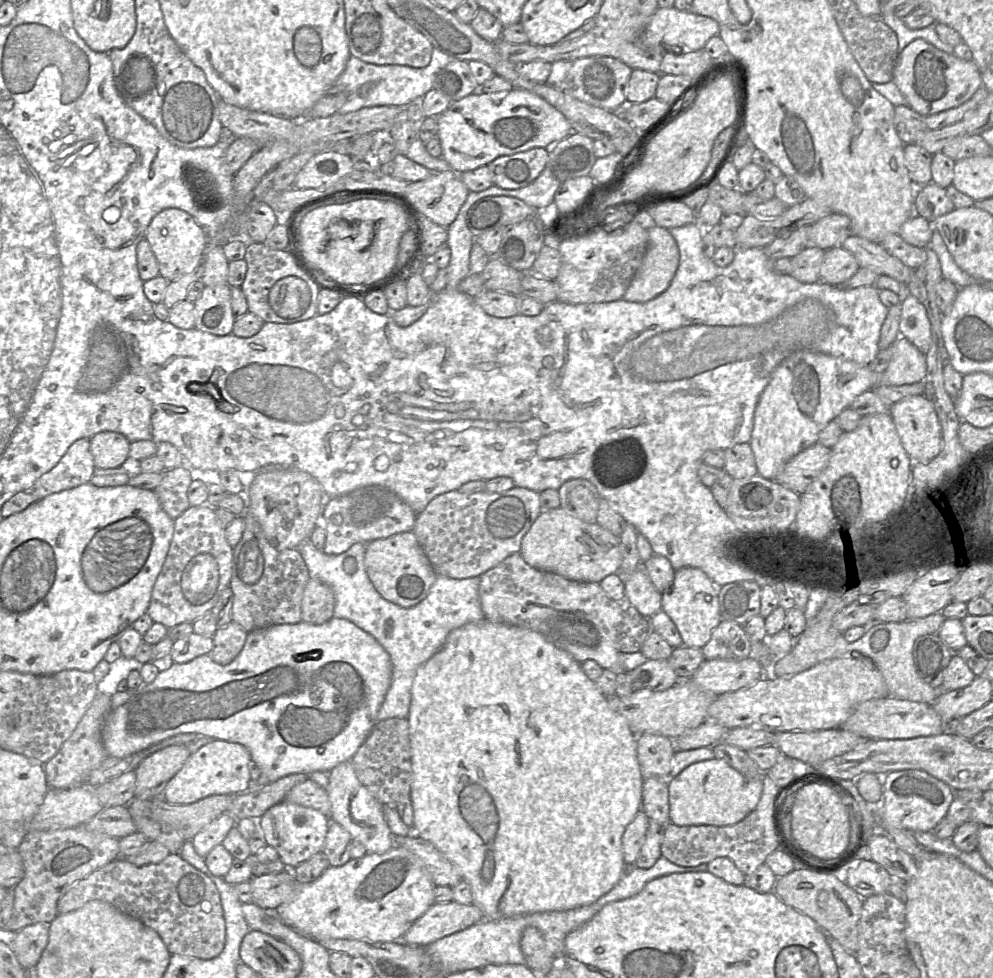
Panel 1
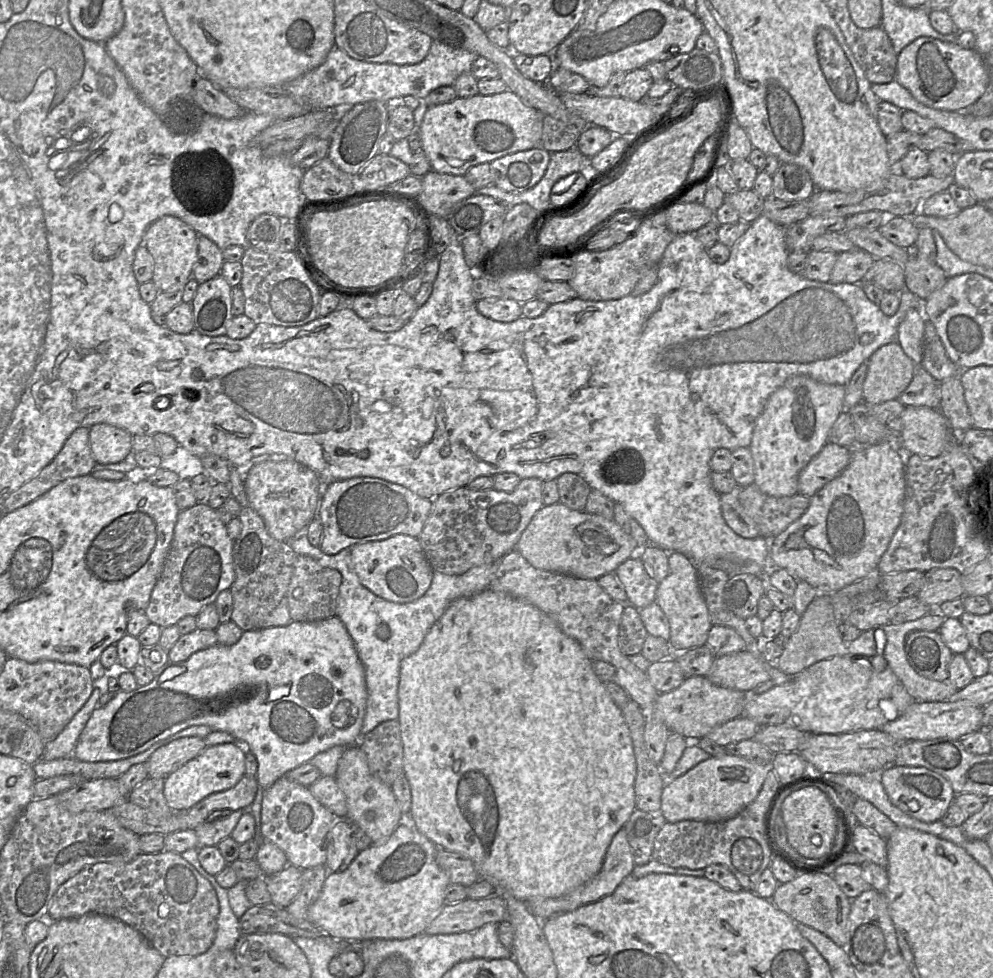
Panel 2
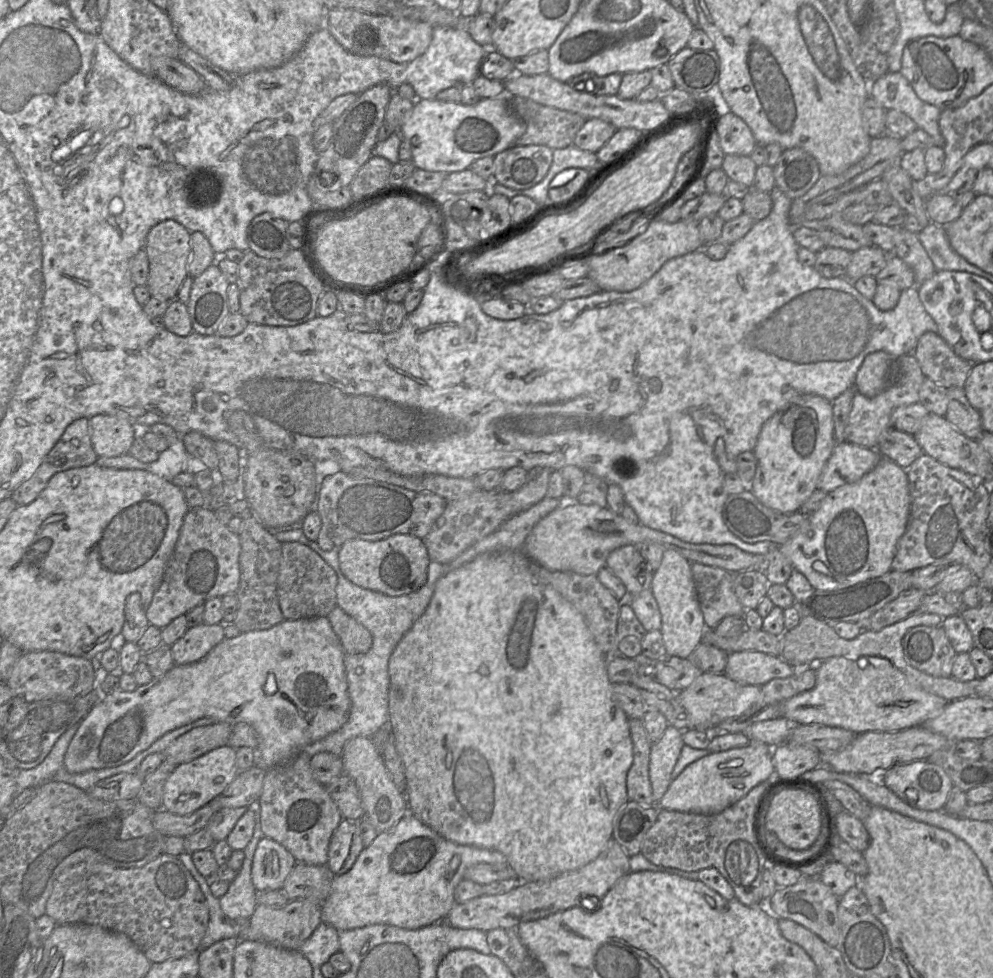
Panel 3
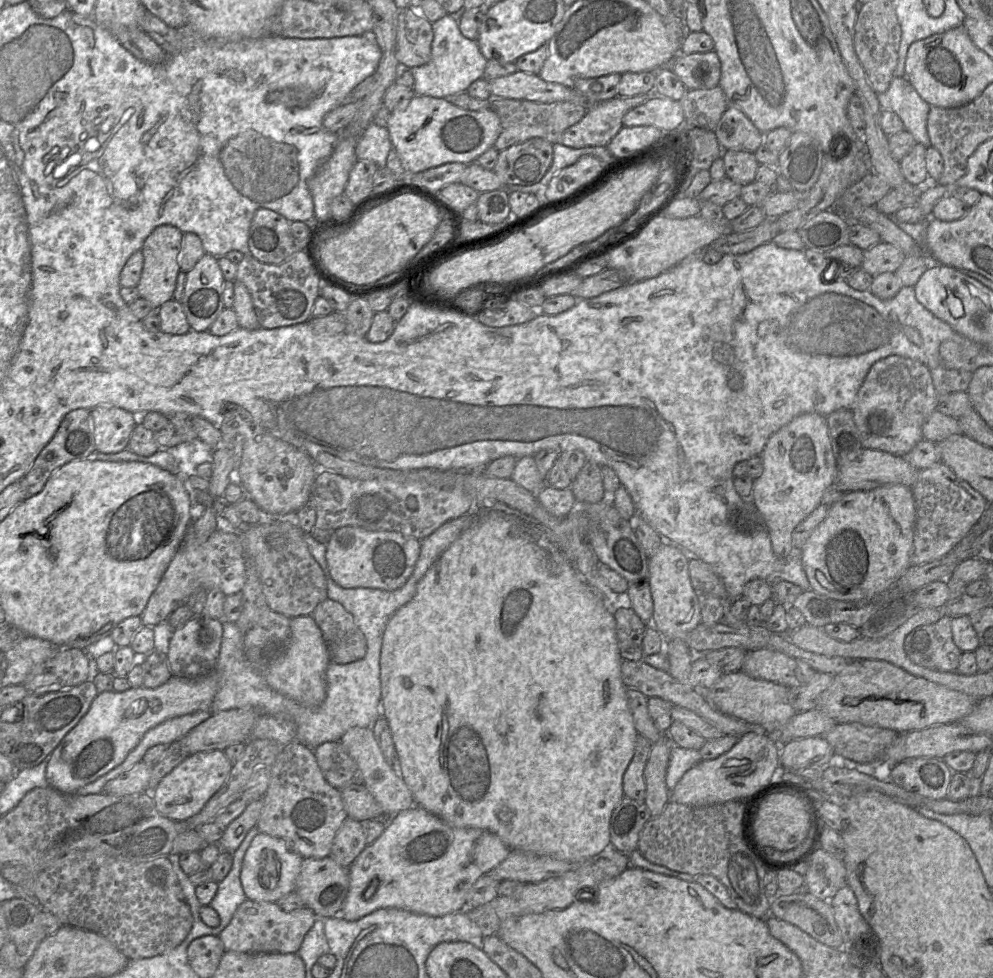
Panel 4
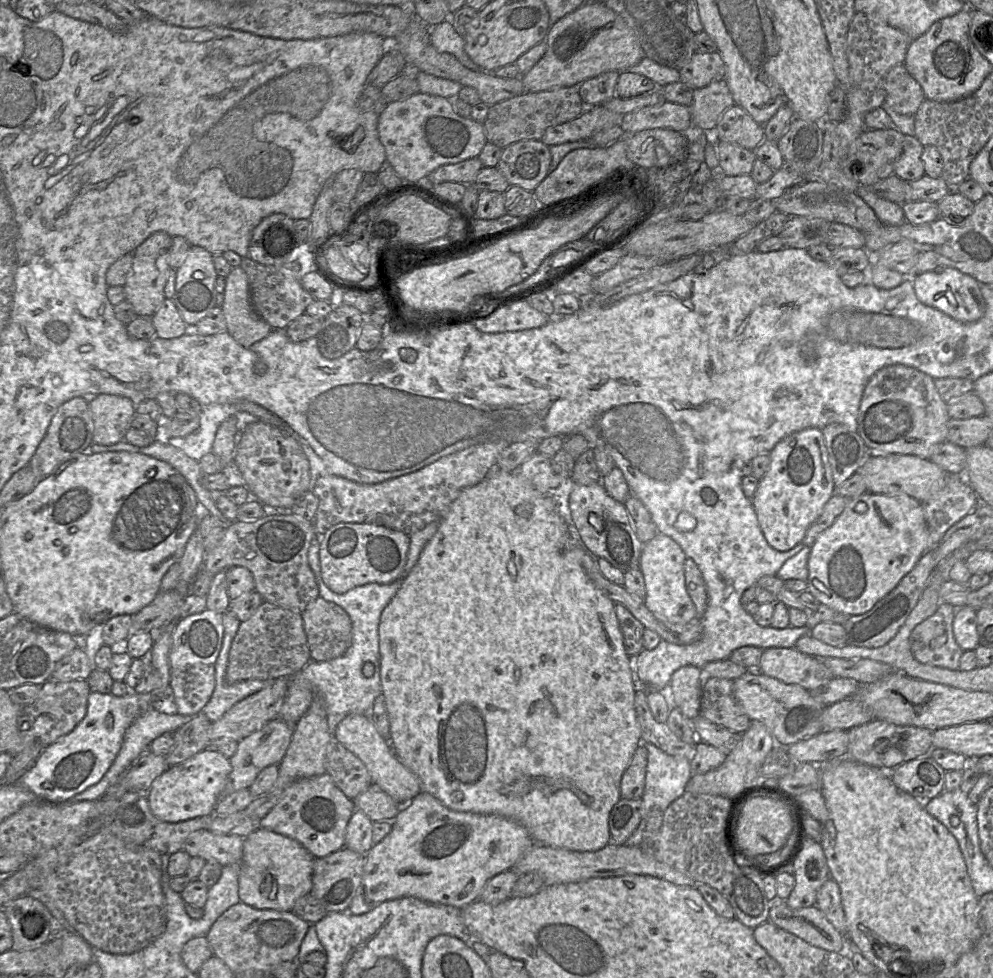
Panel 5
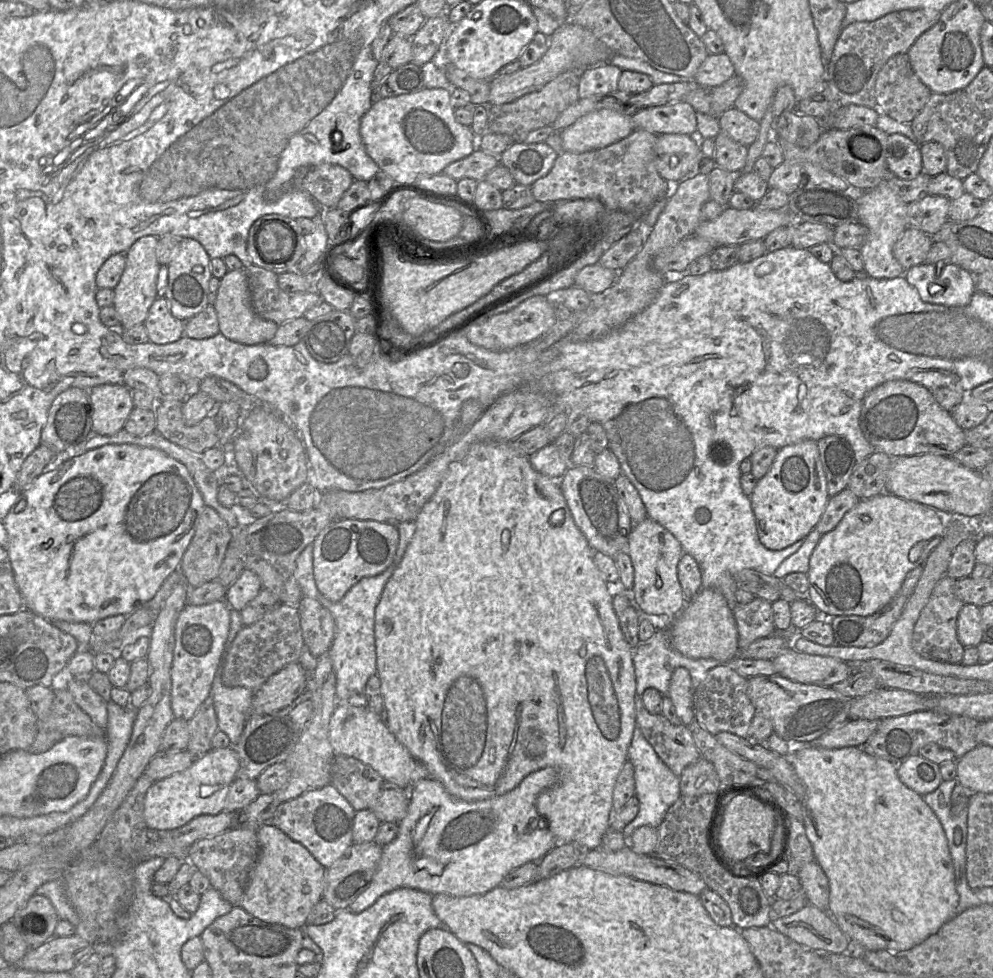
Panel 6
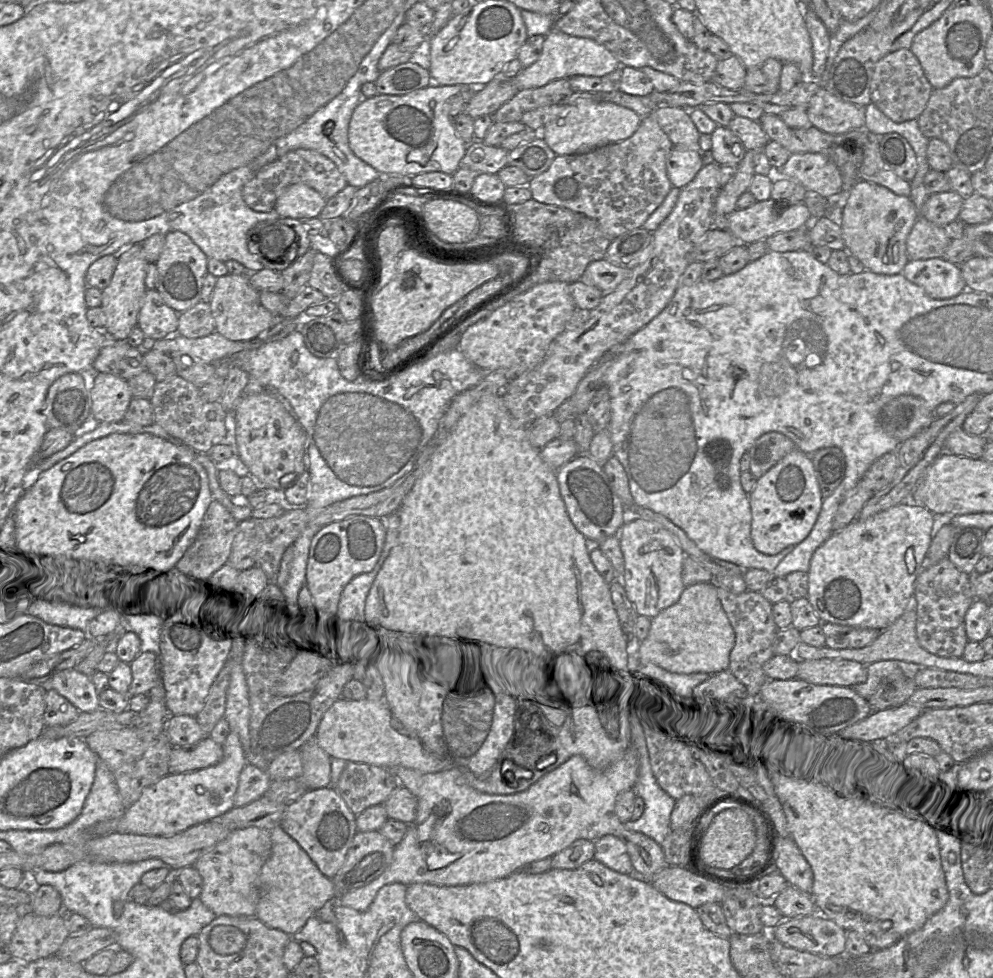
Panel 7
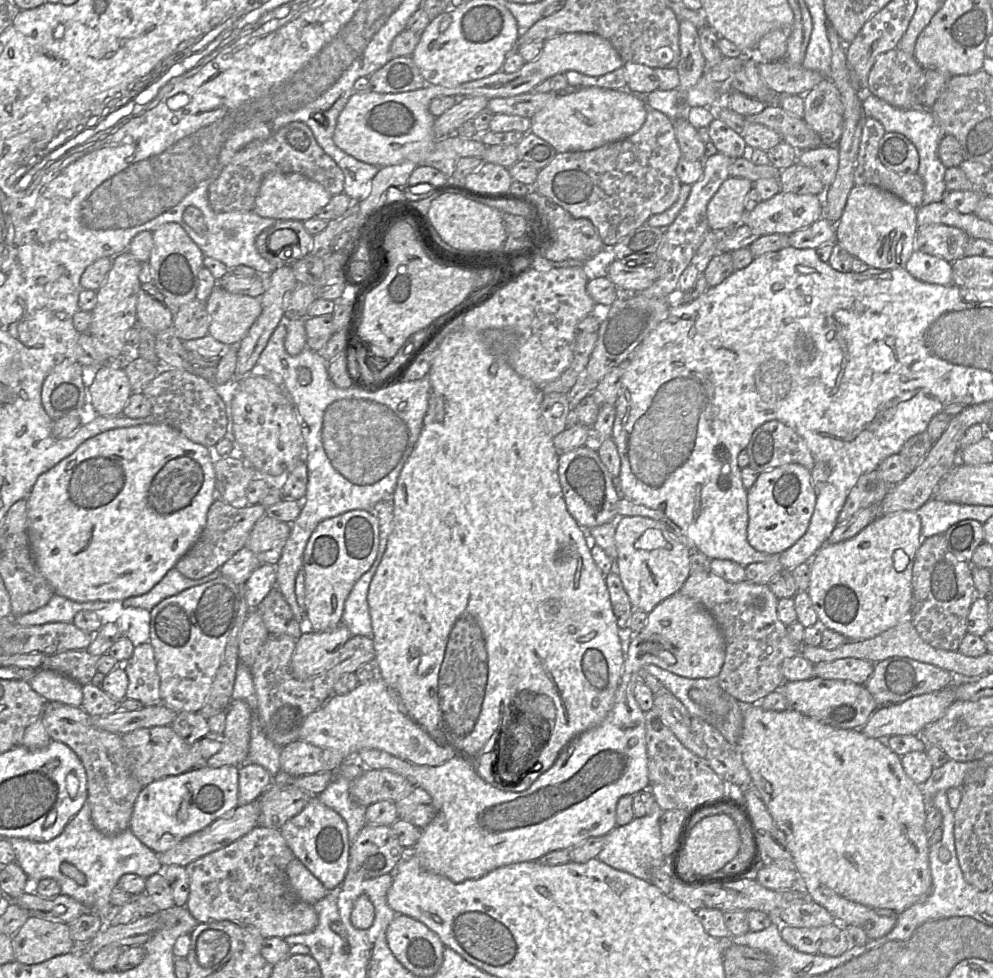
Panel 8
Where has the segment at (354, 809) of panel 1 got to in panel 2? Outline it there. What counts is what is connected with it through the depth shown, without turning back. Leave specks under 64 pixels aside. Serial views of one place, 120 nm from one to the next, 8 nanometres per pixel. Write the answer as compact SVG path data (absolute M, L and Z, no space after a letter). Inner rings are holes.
M359 744L346 747L338 761L334 776L346 798L348 806L346 819L355 828L364 830L371 838L372 845L385 843L397 825L404 819L404 815L391 786L371 773L366 755Z

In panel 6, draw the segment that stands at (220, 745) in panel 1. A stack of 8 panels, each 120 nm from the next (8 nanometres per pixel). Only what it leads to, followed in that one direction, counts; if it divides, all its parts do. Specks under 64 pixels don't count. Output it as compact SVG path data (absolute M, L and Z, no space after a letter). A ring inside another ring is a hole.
M235 748L211 749L197 757L193 764L182 772L155 781L144 799L144 820L151 831L166 831L179 828L200 815L217 815L224 809L229 788L237 778L238 758Z

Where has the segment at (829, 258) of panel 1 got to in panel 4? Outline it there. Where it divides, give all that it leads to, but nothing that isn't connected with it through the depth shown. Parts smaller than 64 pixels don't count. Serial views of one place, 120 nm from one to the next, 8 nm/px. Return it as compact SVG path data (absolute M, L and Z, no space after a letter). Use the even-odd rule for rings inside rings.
M881 241L864 251L861 269L873 277L894 272L900 267L906 255L896 246Z

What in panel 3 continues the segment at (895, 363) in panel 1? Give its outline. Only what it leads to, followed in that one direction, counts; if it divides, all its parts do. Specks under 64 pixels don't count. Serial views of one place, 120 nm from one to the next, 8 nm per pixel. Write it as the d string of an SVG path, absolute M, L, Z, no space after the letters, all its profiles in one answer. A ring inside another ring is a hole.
M884 351L868 354L856 374L856 392L868 398L881 393L888 385L892 360L893 357Z

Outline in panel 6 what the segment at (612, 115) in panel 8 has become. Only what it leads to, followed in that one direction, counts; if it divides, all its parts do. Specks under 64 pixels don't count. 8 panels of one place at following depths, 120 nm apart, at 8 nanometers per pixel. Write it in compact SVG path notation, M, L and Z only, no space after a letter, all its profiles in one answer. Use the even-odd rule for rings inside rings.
M601 109L578 118L560 132L563 151L583 153L598 150L626 138L635 130L631 116Z

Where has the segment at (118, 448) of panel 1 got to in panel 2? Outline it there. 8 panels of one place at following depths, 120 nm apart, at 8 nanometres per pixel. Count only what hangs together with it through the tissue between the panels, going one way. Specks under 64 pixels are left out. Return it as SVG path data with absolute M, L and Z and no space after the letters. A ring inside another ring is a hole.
M107 423L89 427L89 441L96 463L112 464L131 459L132 437L127 430Z

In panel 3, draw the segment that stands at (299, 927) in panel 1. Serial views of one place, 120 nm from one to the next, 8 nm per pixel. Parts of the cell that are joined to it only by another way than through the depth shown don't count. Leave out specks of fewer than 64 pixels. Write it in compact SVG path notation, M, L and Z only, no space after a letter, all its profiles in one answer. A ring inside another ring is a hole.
M408 812L396 825L379 833L369 846L363 848L349 871L335 875L330 894L321 907L321 920L337 931L375 924L419 929L445 920L456 904L455 888L469 867L479 863L503 865L506 862L506 857L499 851L460 845L443 838Z

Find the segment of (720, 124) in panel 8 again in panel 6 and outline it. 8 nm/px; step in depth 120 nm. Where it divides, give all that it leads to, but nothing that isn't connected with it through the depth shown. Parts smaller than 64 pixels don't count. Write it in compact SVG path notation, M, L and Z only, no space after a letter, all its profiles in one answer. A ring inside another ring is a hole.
M723 132L714 138L714 142L716 166L732 174L740 174L746 164L748 146L738 143Z

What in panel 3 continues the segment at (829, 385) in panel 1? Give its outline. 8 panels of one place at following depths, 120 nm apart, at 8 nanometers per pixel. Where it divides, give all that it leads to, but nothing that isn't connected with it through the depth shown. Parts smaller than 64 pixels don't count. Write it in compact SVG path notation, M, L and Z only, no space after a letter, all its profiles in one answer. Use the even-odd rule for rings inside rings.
M818 395L798 397L763 424L752 451L757 467L749 489L768 508L784 514L797 512L817 489L834 446L832 402Z

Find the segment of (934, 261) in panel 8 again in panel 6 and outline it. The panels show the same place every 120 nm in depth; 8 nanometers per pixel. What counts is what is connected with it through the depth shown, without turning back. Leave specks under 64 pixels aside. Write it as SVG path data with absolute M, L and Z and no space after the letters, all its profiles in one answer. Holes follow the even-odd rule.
M952 263L941 269L934 264L918 264L907 269L904 277L927 303L964 306L976 291L975 275Z

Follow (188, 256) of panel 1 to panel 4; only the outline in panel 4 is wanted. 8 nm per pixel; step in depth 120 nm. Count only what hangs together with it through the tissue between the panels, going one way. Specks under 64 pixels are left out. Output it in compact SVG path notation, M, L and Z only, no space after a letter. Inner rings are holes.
M159 225L145 238L140 251L143 254L143 268L136 286L140 298L150 302L154 308L161 307L173 299L177 275L180 272L178 254L182 246L183 232L173 225Z

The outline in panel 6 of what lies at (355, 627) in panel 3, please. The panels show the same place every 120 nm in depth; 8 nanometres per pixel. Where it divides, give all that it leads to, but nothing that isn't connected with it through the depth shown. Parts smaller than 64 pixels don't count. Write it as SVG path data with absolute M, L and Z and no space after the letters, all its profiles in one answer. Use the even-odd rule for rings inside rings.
M303 596L298 613L304 645L318 658L328 653L335 637L335 619L332 613L316 599Z

